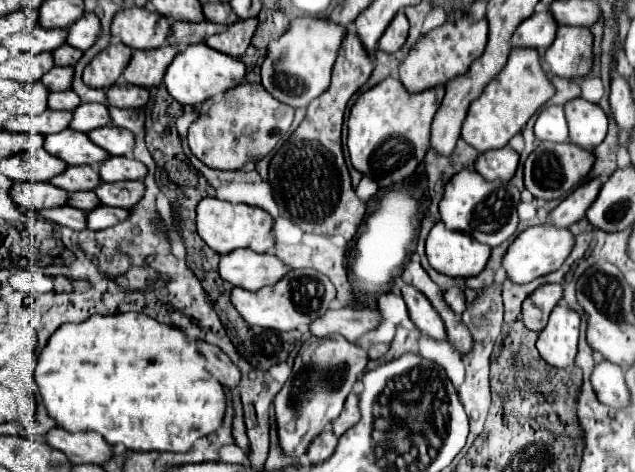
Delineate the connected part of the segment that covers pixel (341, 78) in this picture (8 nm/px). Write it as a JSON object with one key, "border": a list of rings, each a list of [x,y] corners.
{"border":[[[350,31],[342,41],[336,65],[332,69],[332,85],[308,105],[308,113],[298,129],[274,153],[268,167],[268,183],[280,215],[296,223],[306,233],[344,235],[352,239],[366,213],[366,201],[352,187],[352,179],[342,153],[344,109],[350,97],[370,79],[372,57],[364,51],[358,35]]]}

